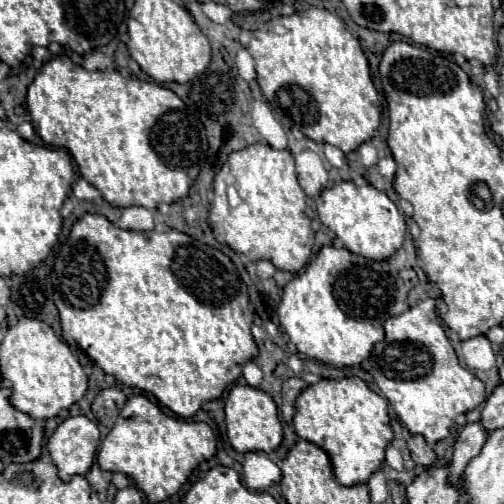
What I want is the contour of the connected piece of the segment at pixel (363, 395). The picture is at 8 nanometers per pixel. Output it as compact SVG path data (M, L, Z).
M359 377L321 379L315 385L307 385L295 399L293 427L301 439L315 443L329 453L333 473L341 485L367 483L367 479L381 469L385 447L393 439L387 399L371 391Z

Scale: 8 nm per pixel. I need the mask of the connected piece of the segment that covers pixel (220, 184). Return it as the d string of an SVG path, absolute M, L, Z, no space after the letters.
M253 143L247 149L233 151L221 173L233 177L233 187L237 187L241 205L229 205L227 183L223 177L217 177L215 199L209 209L209 225L217 241L243 253L251 261L269 259L277 269L291 273L301 271L313 251L313 231L305 213L307 197L297 181L293 155L287 149L277 151L265 143Z

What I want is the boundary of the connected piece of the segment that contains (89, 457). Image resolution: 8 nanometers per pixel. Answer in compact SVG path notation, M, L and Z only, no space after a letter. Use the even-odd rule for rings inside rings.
M85 415L65 419L47 443L47 451L63 481L69 481L73 475L85 475L95 461L97 447L99 427Z

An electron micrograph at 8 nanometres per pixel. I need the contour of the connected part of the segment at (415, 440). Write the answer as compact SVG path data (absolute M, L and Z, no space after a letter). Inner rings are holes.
M413 435L413 437L407 441L407 445L409 445L409 451L411 451L411 459L413 459L417 465L429 467L429 465L435 463L437 457L435 457L433 449L425 443L425 439L423 439L421 435Z

